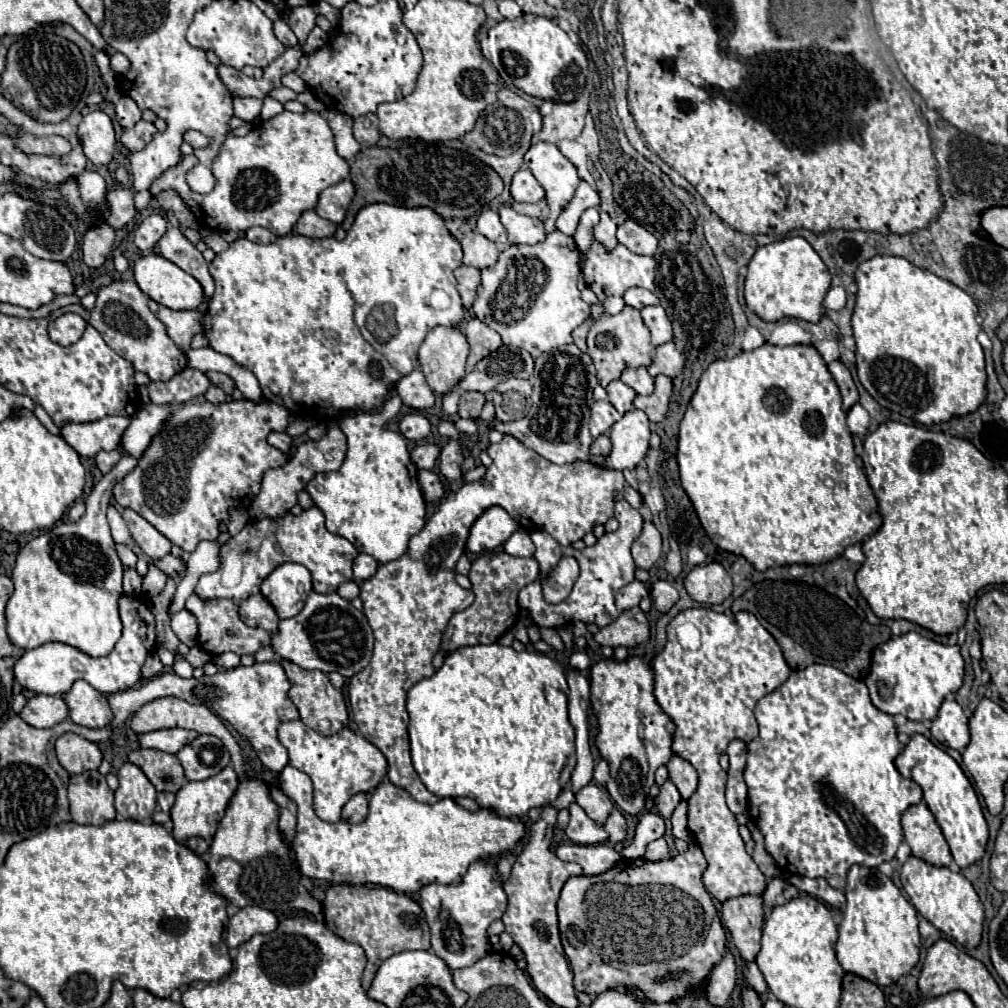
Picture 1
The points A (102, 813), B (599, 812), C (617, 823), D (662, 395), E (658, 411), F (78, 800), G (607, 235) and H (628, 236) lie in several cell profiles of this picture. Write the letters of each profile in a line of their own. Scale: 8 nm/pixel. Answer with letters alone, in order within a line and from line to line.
A F
B
C
D E
G
H

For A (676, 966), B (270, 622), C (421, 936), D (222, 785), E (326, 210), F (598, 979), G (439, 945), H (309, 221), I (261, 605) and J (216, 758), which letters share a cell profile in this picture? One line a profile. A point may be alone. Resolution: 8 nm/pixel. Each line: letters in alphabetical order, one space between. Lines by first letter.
A F
B I
C
D
E
G
H
J

